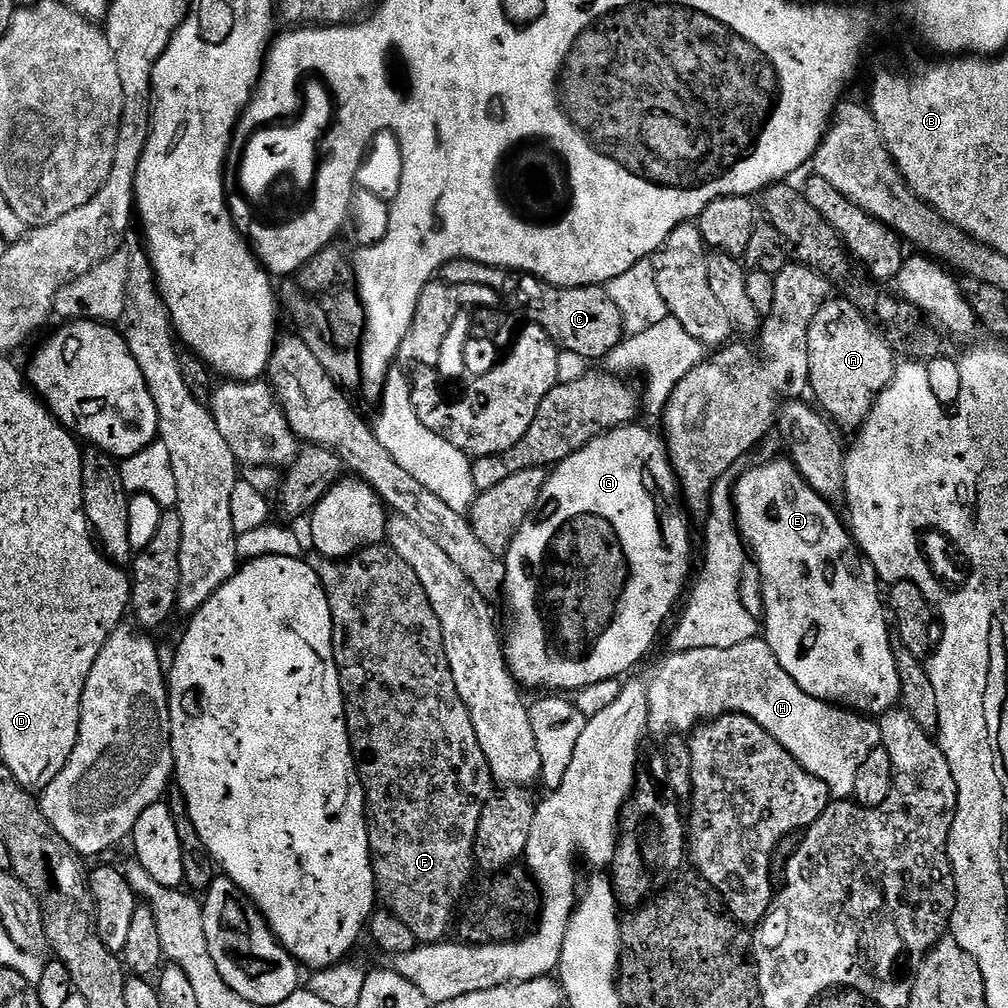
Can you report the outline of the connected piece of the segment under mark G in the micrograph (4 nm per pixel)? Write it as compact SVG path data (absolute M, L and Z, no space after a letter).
M640 422L627 424L625 428L615 428L604 436L594 438L582 450L555 465L554 471L544 483L535 512L518 530L504 560L506 578L503 595L508 596L508 608L512 611L512 629L506 632L506 639L503 641L504 656L508 659L508 668L515 676L517 685L525 689L548 688L544 690L551 690L556 694L575 694L581 688L623 677L623 672L630 671L651 650L660 627L672 612L672 607L676 603L679 605L685 595L684 583L692 572L692 532L688 529L687 518L689 519L682 503L680 485L676 483L676 475L668 461L668 445L659 431L651 432L650 429L643 428Z

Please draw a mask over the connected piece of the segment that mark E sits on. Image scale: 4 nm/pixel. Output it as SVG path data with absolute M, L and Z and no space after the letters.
M783 459L768 460L740 474L734 489L736 524L751 559L762 574L763 639L767 640L782 670L786 670L806 694L879 718L902 700L898 666L892 653L894 640L882 599L882 581L856 547L845 521L836 517L832 509L835 507L804 481L791 459Z

